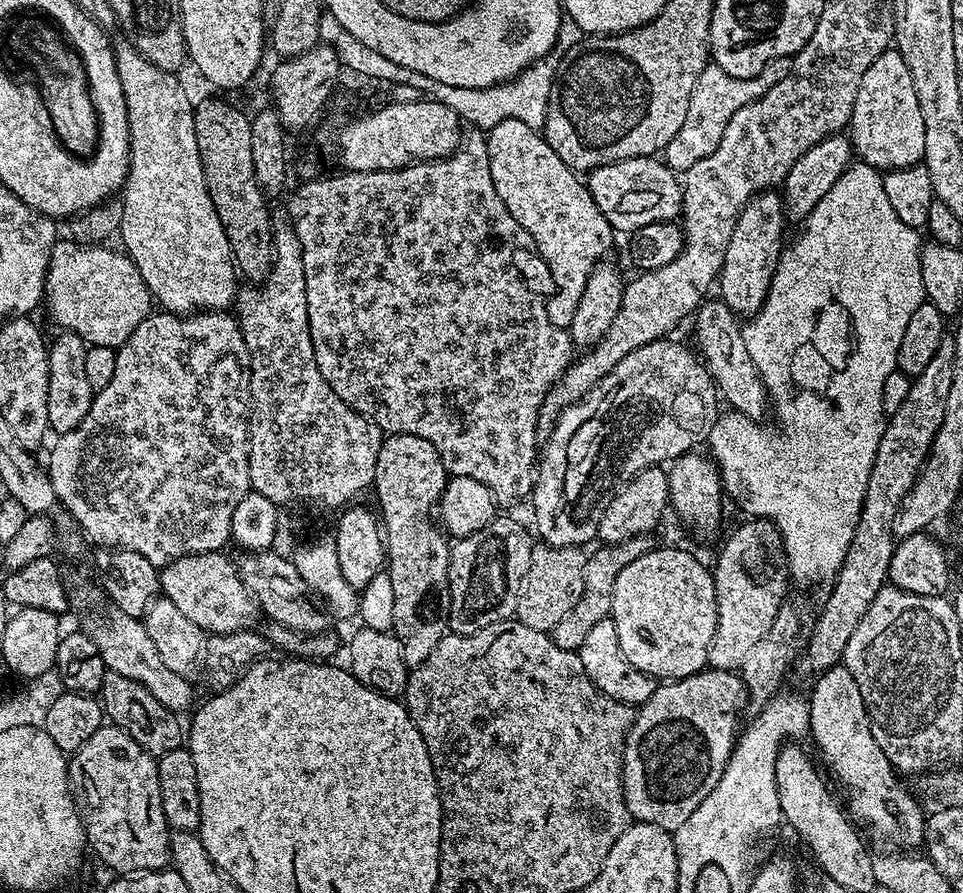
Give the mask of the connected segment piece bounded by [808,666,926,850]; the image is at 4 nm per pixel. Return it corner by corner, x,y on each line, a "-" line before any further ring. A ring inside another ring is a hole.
843,666
830,668
816,677
811,688
812,696
808,700
810,736
816,739
837,782
848,791
847,815
861,829
869,828
876,836
889,836
904,847
901,849
919,849
916,847
925,843
926,812
904,789
898,772
872,737
866,702
862,690
858,690
858,682
854,682
854,674

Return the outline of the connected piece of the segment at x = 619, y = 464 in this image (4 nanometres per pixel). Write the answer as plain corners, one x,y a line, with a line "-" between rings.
672,338
655,340
646,346
635,348
630,354
626,354
626,358
622,358
622,362
618,362
618,366
614,366
614,370
610,370
610,374
606,374
606,378
602,378
596,383
577,404
571,404
569,408
561,410
560,417
556,419
551,434
543,441
538,452
538,467
534,472
534,483
530,497
532,512
536,515
537,533
535,532
535,535
537,537
540,535
544,539
541,541
550,548
578,548
588,546
591,540
595,541
597,539
596,531
602,522
602,514
606,514
606,506
610,506
610,502
625,484
632,481
642,470
667,465
669,462
677,460
679,456
689,455
693,450
699,449
696,448
699,444
703,445
707,441
711,427
714,426
718,415
716,400
718,404
716,383
713,382
708,369
704,367
693,351
692,353
687,352
682,345
675,344

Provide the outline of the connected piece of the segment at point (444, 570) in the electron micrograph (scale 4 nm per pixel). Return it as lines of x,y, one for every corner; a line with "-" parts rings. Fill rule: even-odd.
401,432
385,435
381,439
370,488
371,491
376,491
376,500
380,503
378,516
382,521
386,571
390,578
390,587
394,590
394,622
391,631
398,638
402,658
408,663
409,669
418,667
423,660
430,658
430,650
434,650
434,646
438,646
438,642
446,634
450,540
439,527
432,528
434,509
439,505
445,483
446,473
442,458
430,442
426,442
421,436

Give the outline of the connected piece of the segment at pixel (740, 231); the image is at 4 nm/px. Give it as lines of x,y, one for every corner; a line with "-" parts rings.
776,190
758,192
741,210
734,234
730,234
730,246
726,246
726,258
718,277
719,299
740,318
751,318
766,302
770,282
776,273
780,253
786,247
784,240
784,202

